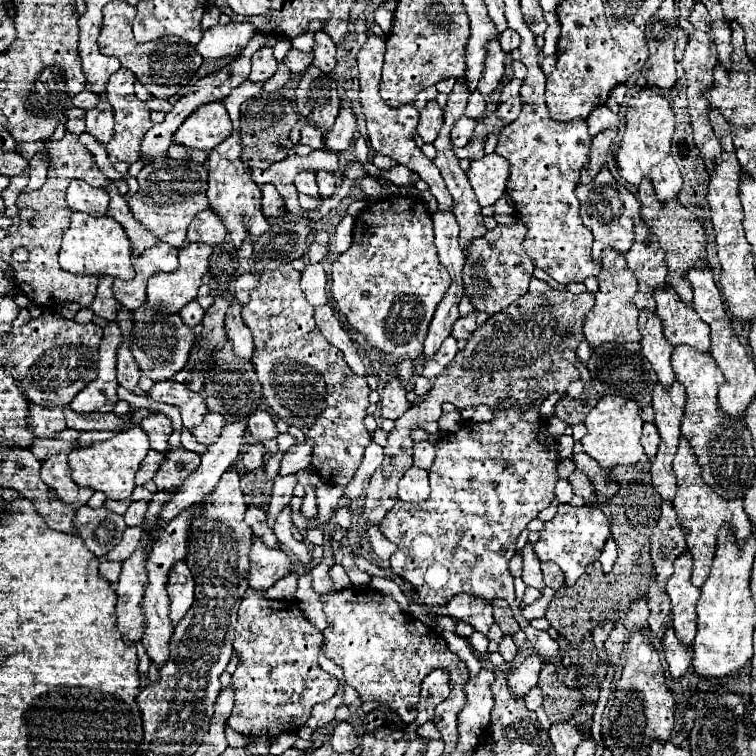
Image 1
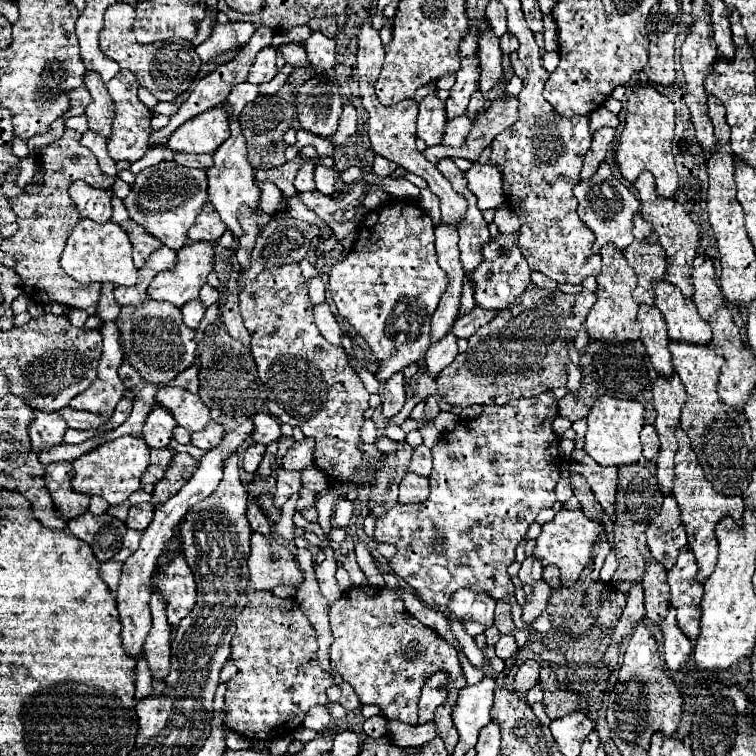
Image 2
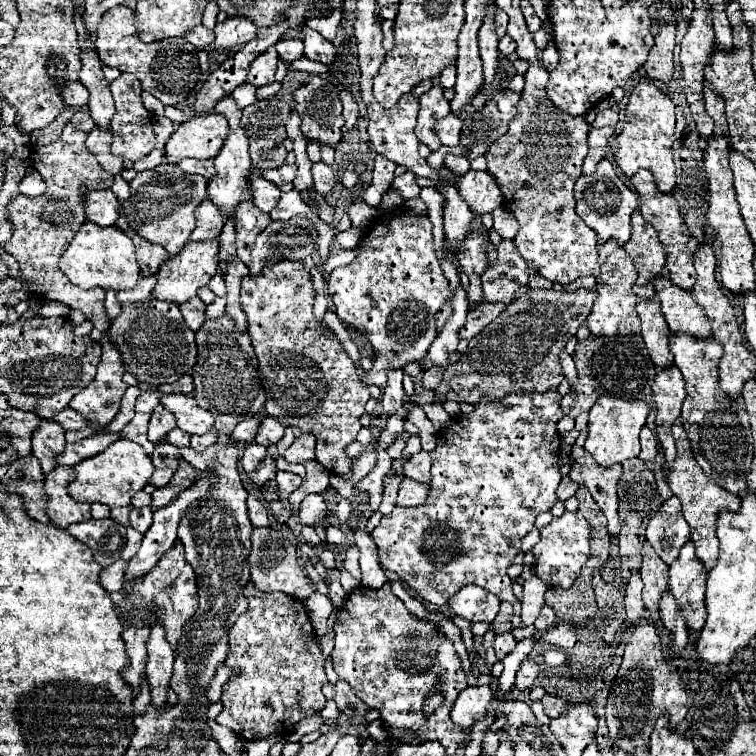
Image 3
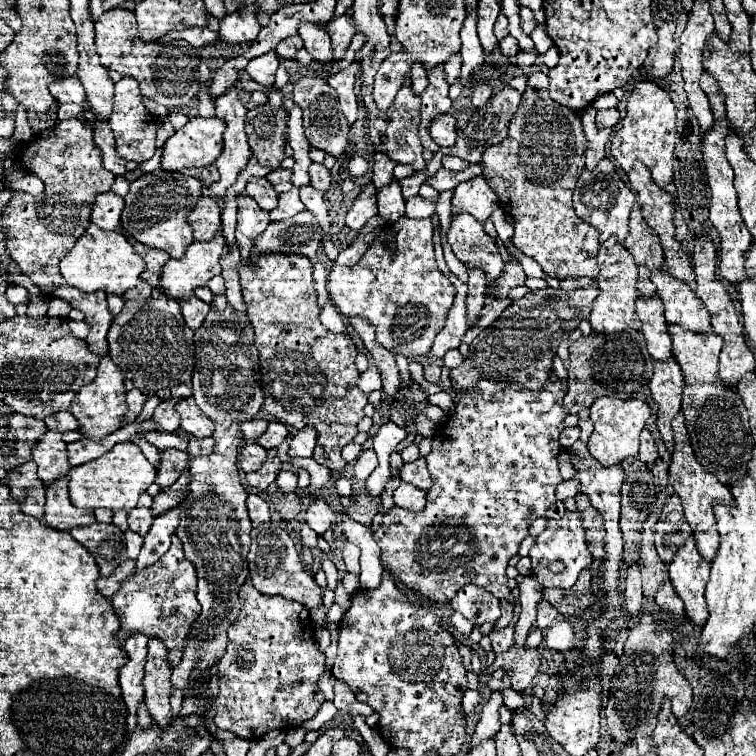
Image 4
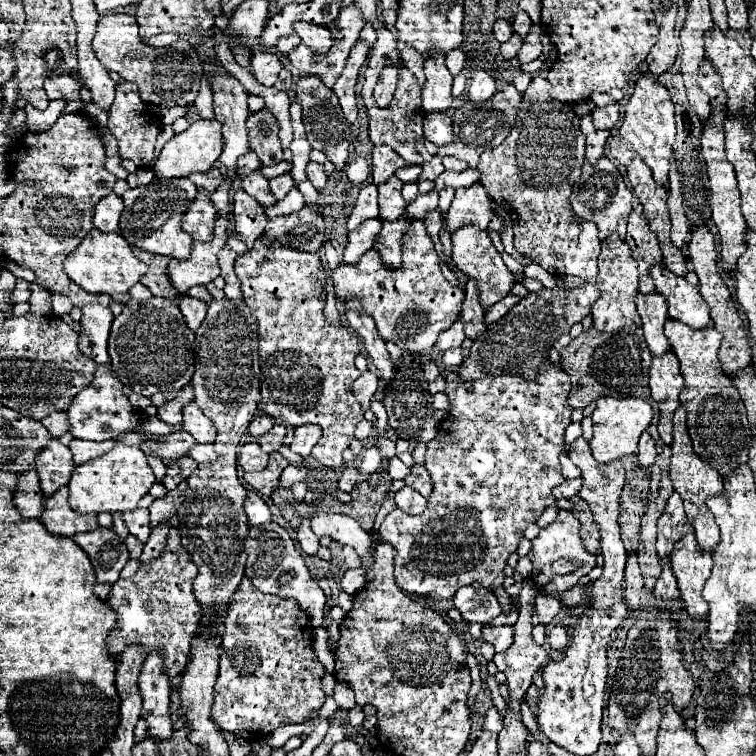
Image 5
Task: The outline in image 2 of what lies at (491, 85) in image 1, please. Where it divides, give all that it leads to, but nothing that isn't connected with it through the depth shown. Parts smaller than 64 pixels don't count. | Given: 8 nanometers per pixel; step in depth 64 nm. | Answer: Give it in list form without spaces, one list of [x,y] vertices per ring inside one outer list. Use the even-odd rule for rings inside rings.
[[[486,28],[480,34],[480,64],[480,92],[488,92],[502,76],[502,50],[498,46],[498,36],[492,32],[492,28]]]

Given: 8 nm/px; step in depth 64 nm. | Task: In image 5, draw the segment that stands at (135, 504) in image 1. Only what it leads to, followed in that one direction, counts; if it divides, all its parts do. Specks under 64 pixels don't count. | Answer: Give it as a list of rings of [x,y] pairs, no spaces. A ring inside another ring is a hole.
[[[136,508],[134,512],[124,512],[122,514],[122,520],[124,524],[128,526],[128,532],[132,536],[136,536],[142,544],[148,542],[148,536],[150,536],[150,520],[148,520],[148,510],[146,508]]]

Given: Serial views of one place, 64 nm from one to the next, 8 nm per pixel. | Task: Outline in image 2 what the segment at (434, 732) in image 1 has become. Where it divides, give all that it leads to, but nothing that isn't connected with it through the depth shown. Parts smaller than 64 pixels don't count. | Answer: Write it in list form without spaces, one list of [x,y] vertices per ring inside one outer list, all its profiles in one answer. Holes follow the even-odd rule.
[[[388,722],[388,730],[392,736],[392,744],[400,748],[412,748],[412,746],[422,746],[436,738],[434,734],[434,722],[430,724],[420,724],[420,726],[406,726],[400,722]]]

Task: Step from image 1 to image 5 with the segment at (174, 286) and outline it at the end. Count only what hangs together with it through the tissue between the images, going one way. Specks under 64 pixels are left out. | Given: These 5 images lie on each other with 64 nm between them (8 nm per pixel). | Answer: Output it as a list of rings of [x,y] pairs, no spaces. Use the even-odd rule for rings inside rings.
[[[218,216],[214,226],[214,238],[210,242],[194,241],[188,260],[170,260],[170,280],[180,294],[186,294],[186,290],[190,290],[196,284],[208,284],[220,276],[218,250],[226,244],[226,238],[228,222],[224,216]]]

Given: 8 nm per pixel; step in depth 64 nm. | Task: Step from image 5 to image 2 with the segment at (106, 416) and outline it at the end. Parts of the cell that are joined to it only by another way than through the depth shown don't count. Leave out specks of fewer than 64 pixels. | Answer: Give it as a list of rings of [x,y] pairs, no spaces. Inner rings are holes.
[[[104,322],[100,334],[104,348],[98,364],[98,376],[82,394],[78,394],[70,402],[70,406],[76,410],[102,414],[110,418],[116,404],[120,402],[120,398],[128,388],[122,384],[118,376],[118,368],[122,366],[122,348],[118,342],[118,332],[114,322]]]

